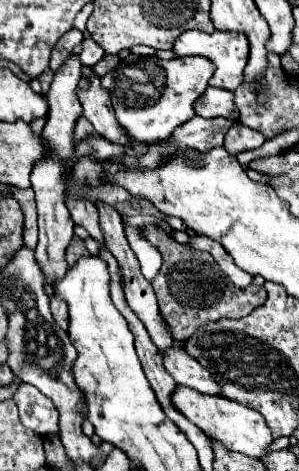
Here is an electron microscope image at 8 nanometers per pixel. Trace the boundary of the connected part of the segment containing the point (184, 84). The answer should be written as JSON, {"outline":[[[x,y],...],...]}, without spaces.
{"outline":[[[128,55],[118,63],[116,69],[102,77],[102,87],[108,89],[116,119],[126,133],[140,143],[150,143],[168,139],[178,125],[196,115],[194,103],[206,91],[212,75],[214,65],[206,57],[180,57],[164,61],[156,55]]]}

